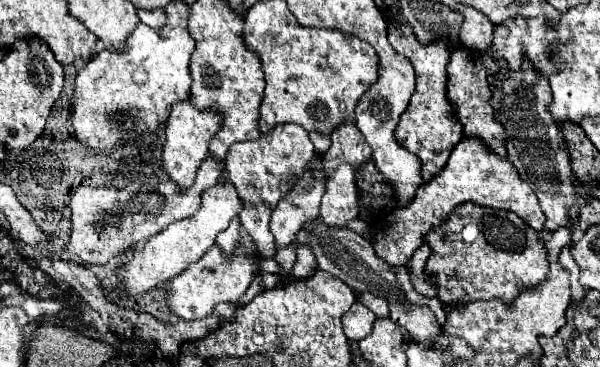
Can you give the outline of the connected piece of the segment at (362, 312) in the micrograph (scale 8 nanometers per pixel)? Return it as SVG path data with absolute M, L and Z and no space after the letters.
M356 301L348 313L342 315L342 325L344 325L344 333L350 341L360 341L364 339L370 331L372 325L376 321L376 315L364 307L360 301Z

